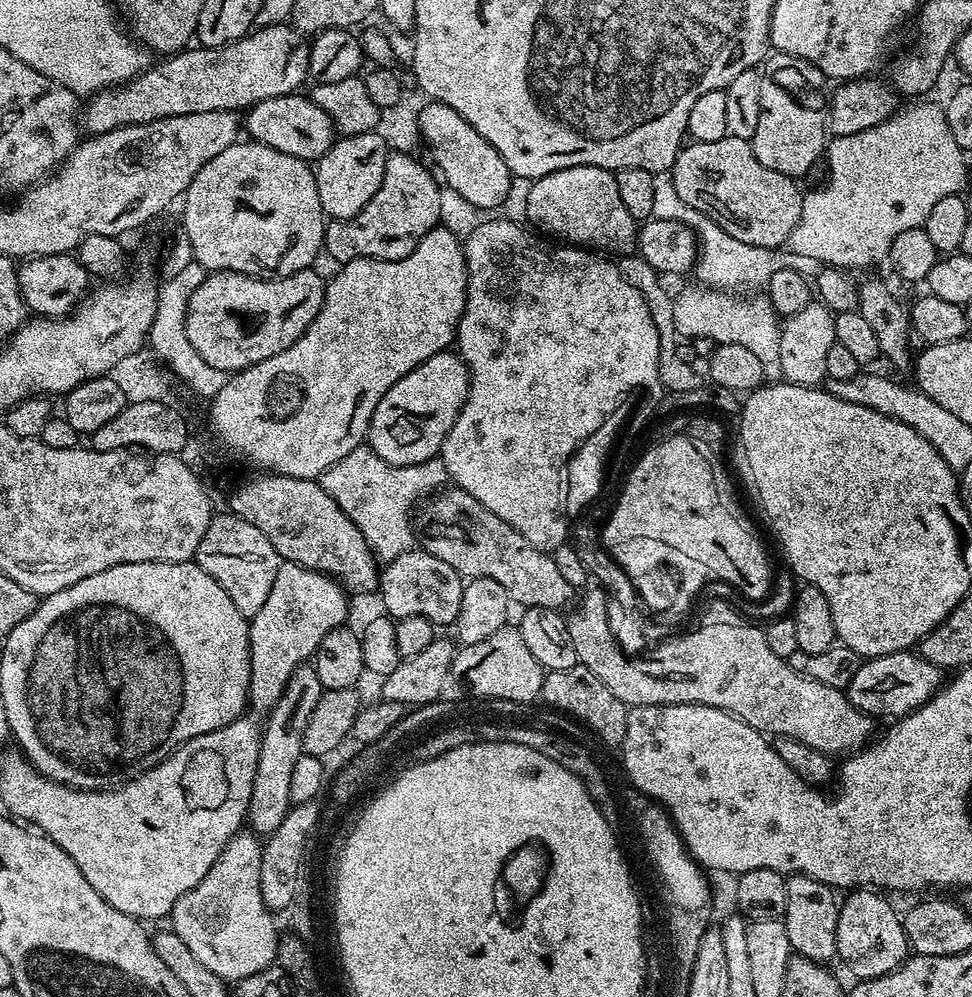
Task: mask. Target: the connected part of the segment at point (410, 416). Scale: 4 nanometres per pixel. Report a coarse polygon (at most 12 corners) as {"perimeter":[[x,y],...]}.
{"perimeter":[[455,351],[374,406],[366,444],[391,466],[440,455],[468,397]]}

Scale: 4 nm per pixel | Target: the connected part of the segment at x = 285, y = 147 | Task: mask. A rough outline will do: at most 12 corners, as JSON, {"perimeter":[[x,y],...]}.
{"perimeter":[[307,95],[266,98],[246,132],[299,160],[320,160],[338,139]]}

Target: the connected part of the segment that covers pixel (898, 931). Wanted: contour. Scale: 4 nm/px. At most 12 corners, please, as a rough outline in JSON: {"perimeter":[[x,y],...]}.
{"perimeter":[[868,886],[840,906],[839,963],[857,981],[910,955],[901,913]]}

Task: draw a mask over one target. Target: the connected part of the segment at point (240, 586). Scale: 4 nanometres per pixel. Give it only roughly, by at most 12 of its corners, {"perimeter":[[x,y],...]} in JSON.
{"perimeter":[[213,515],[194,562],[238,614],[262,610],[282,561],[240,516]]}

